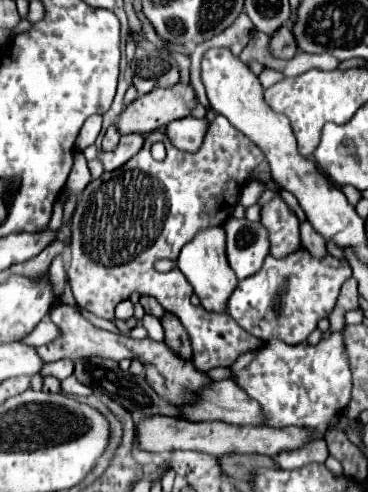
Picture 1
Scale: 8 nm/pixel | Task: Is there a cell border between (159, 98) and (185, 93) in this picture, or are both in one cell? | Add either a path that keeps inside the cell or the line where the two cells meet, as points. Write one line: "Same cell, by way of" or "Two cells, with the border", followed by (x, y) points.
Same cell, by way of (171, 103)

